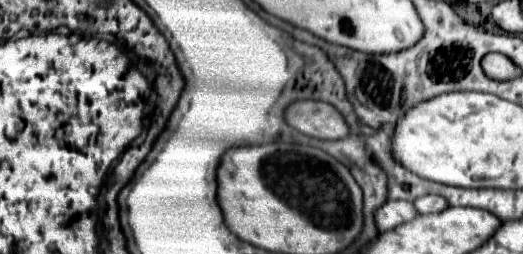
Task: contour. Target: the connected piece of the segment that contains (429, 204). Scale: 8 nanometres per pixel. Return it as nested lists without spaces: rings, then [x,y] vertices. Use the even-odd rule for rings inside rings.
[[[428,194],[428,196],[418,198],[414,202],[414,206],[420,214],[436,214],[436,212],[442,212],[448,208],[448,200],[442,196],[436,196],[436,194]]]

